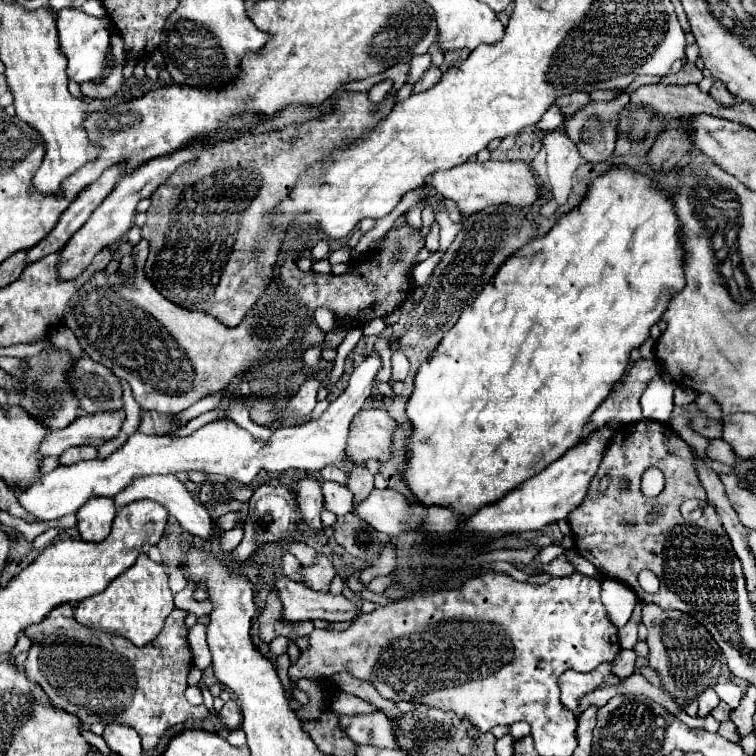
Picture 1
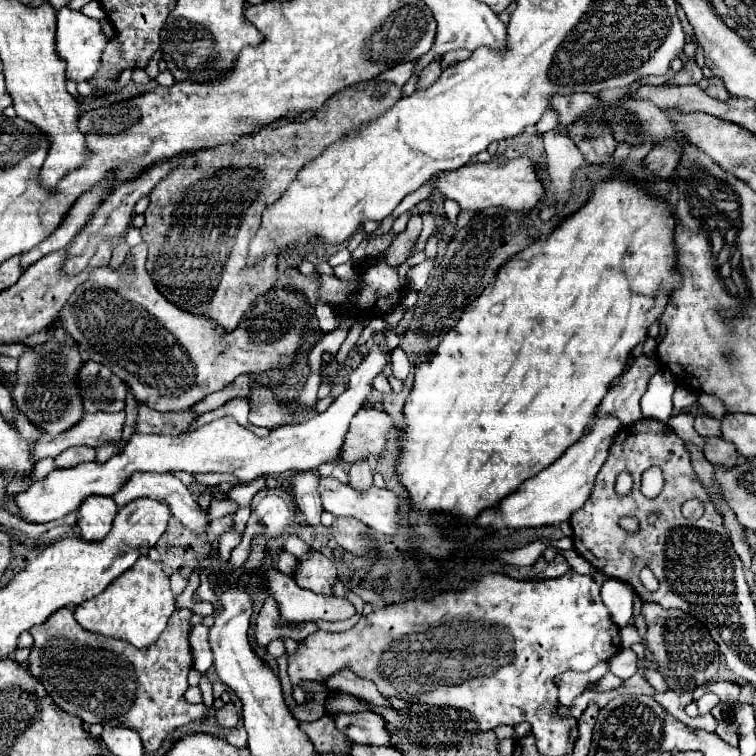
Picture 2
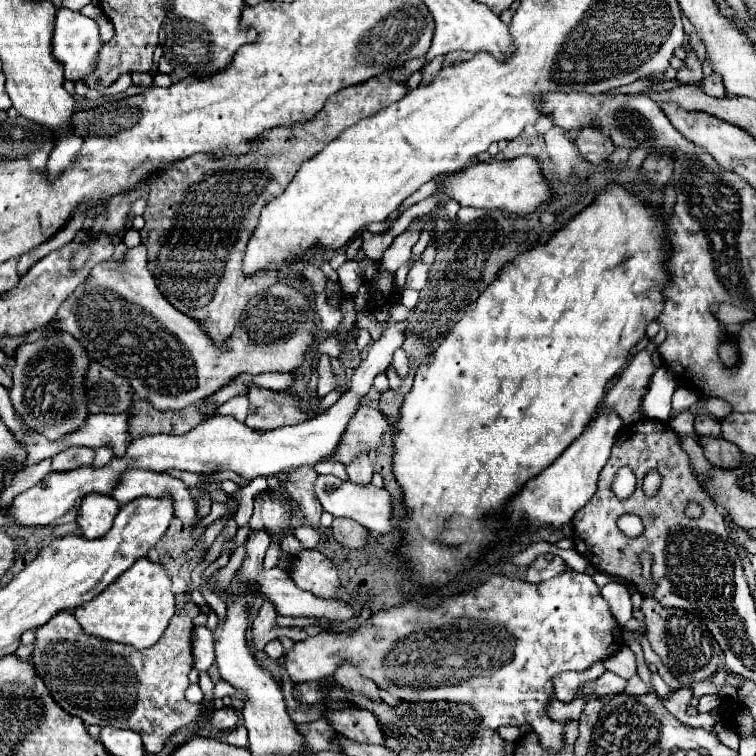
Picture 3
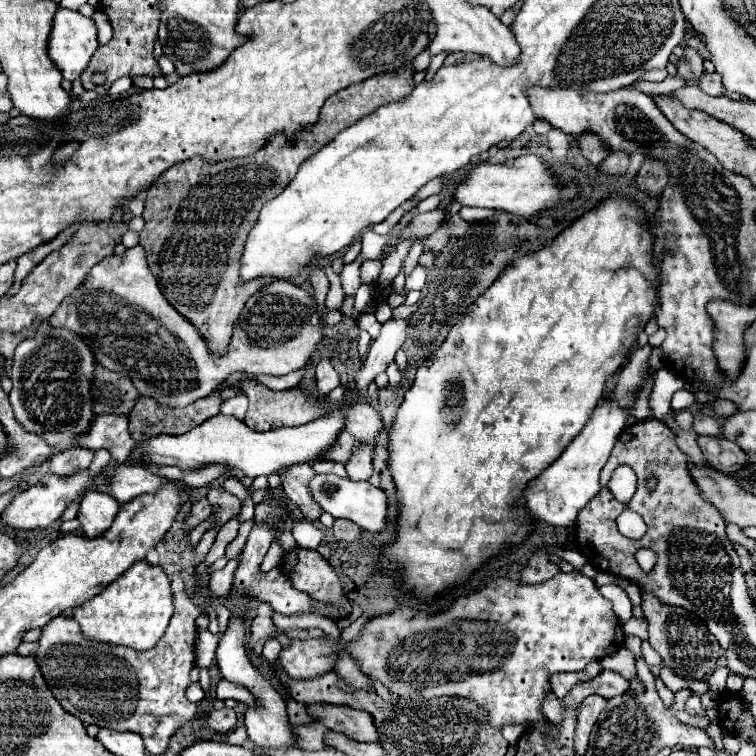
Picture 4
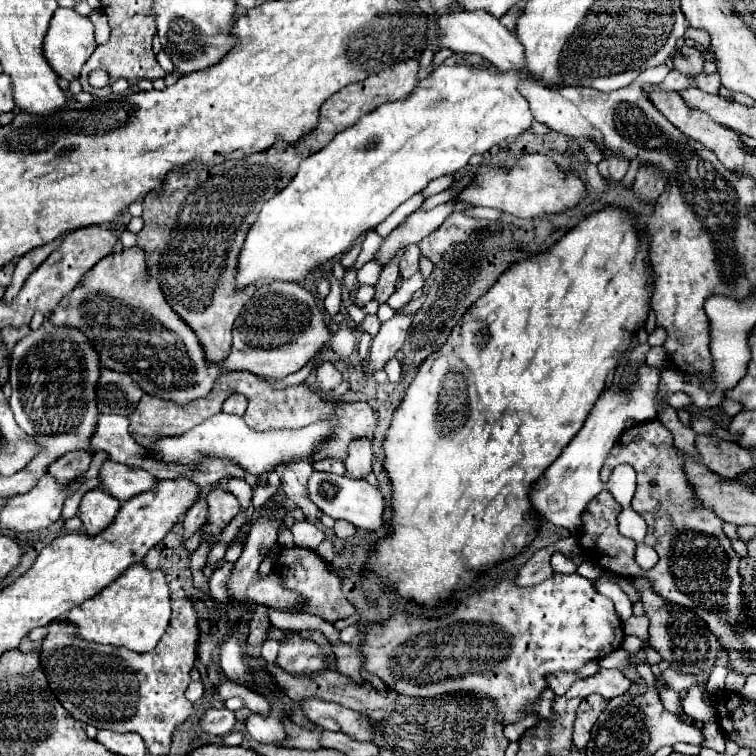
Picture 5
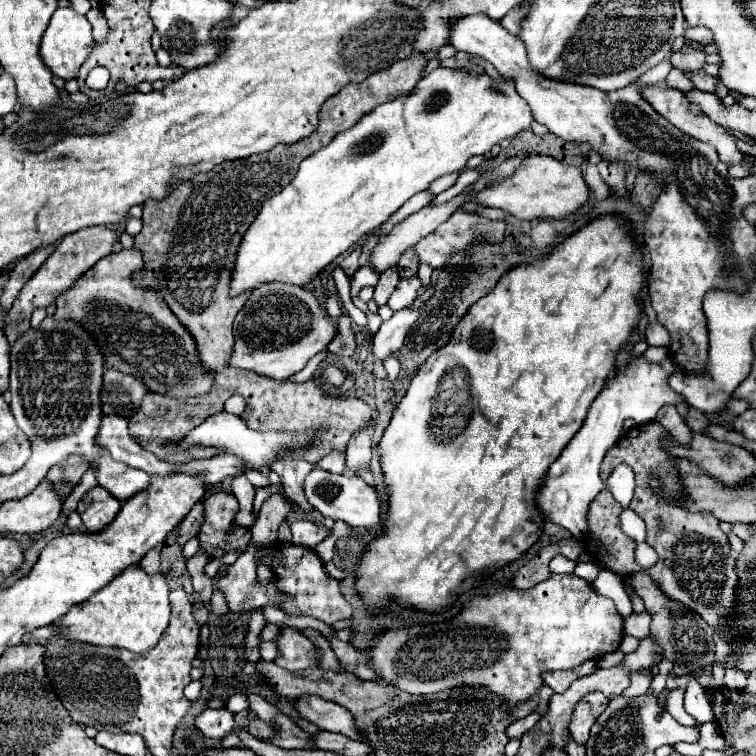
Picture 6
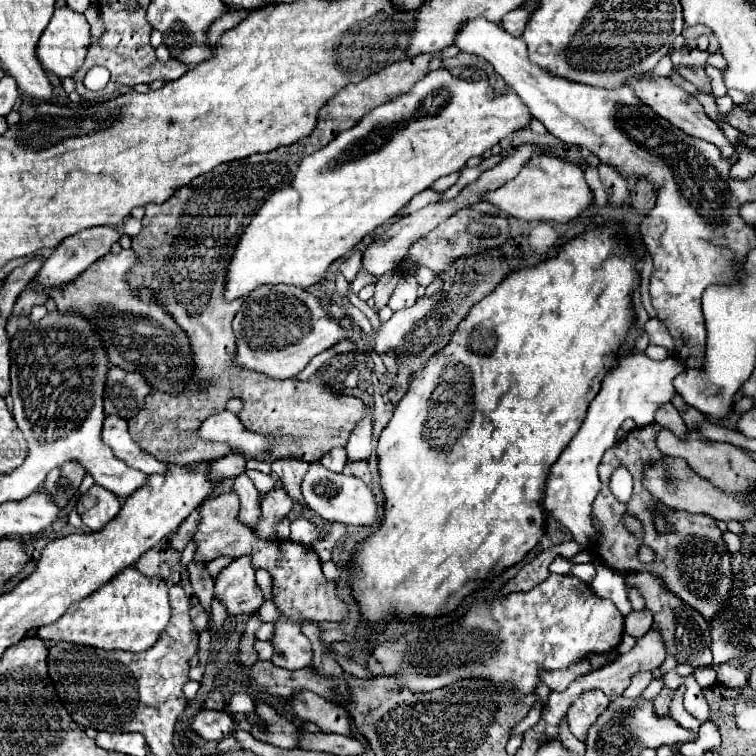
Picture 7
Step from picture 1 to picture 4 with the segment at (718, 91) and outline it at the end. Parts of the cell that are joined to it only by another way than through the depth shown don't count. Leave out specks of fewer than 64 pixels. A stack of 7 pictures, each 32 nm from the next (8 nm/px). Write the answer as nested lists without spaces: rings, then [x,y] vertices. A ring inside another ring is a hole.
[[[714,72],[714,74],[702,74],[696,84],[698,84],[700,90],[704,90],[710,96],[722,96],[722,80],[720,80],[718,72]]]

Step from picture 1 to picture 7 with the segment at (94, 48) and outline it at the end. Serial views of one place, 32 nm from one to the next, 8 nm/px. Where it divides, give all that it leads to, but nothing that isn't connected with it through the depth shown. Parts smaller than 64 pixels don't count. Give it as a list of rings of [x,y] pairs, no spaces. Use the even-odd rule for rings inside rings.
[[[68,6],[56,8],[48,28],[44,30],[44,36],[40,36],[38,40],[36,56],[44,68],[48,68],[60,78],[68,78],[68,76],[74,76],[82,66],[88,52],[88,42],[90,42],[90,24],[86,22],[84,14],[78,14]]]

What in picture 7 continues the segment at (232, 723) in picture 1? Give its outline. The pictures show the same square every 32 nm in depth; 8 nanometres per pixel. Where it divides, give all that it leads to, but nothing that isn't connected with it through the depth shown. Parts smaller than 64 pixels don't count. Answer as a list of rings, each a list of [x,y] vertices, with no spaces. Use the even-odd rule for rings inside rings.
[[[200,710],[196,716],[190,718],[188,726],[204,740],[222,740],[234,730],[232,716],[218,710]]]

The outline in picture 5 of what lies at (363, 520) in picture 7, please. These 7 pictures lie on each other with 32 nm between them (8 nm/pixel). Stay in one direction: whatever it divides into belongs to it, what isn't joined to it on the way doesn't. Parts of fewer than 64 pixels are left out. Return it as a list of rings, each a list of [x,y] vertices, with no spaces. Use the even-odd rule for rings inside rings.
[[[312,472],[308,478],[308,498],[318,506],[318,510],[334,520],[346,520],[354,524],[356,528],[364,530],[378,530],[382,526],[382,514],[384,514],[384,498],[376,486],[370,486],[366,480],[350,478],[350,476],[338,476],[328,472]]]

